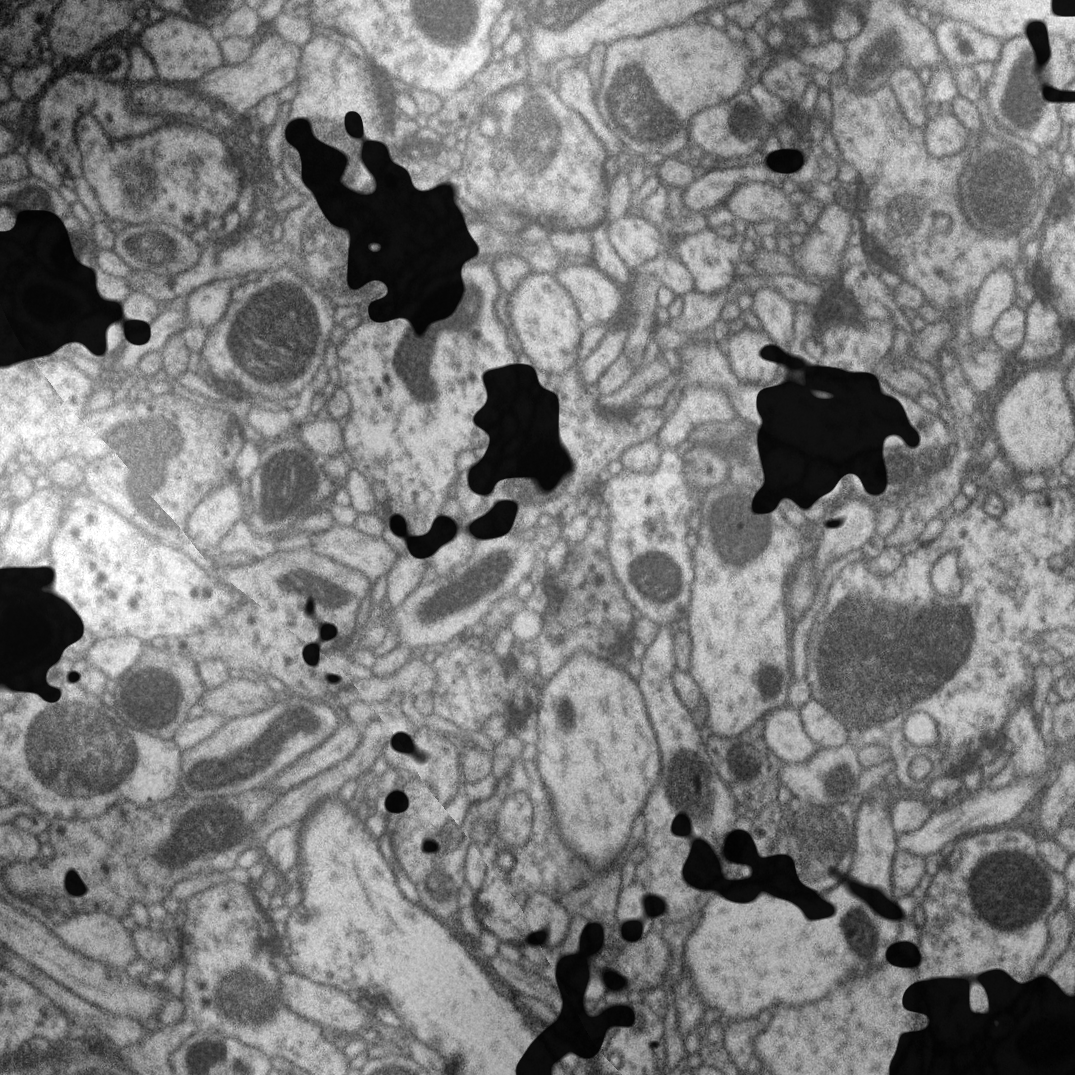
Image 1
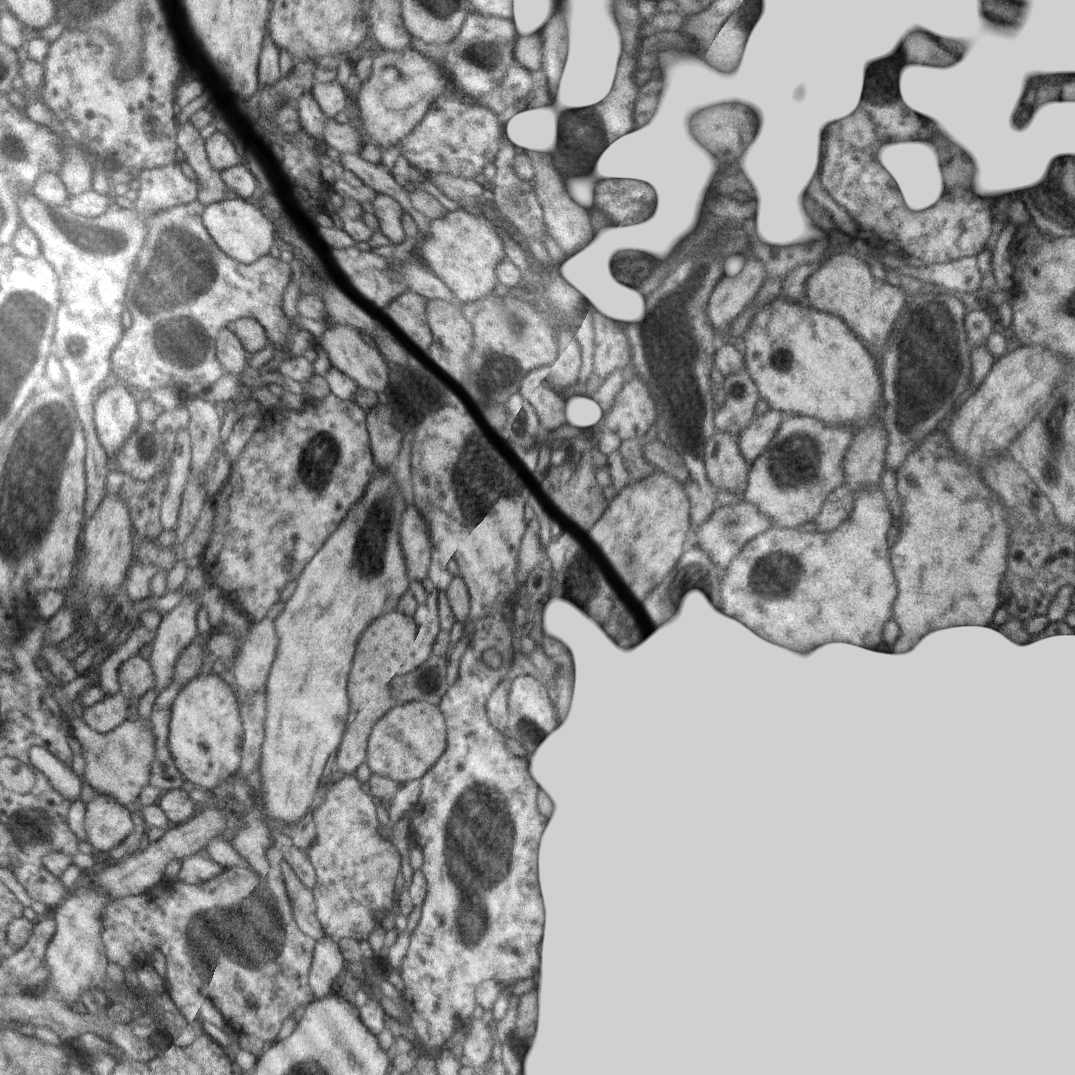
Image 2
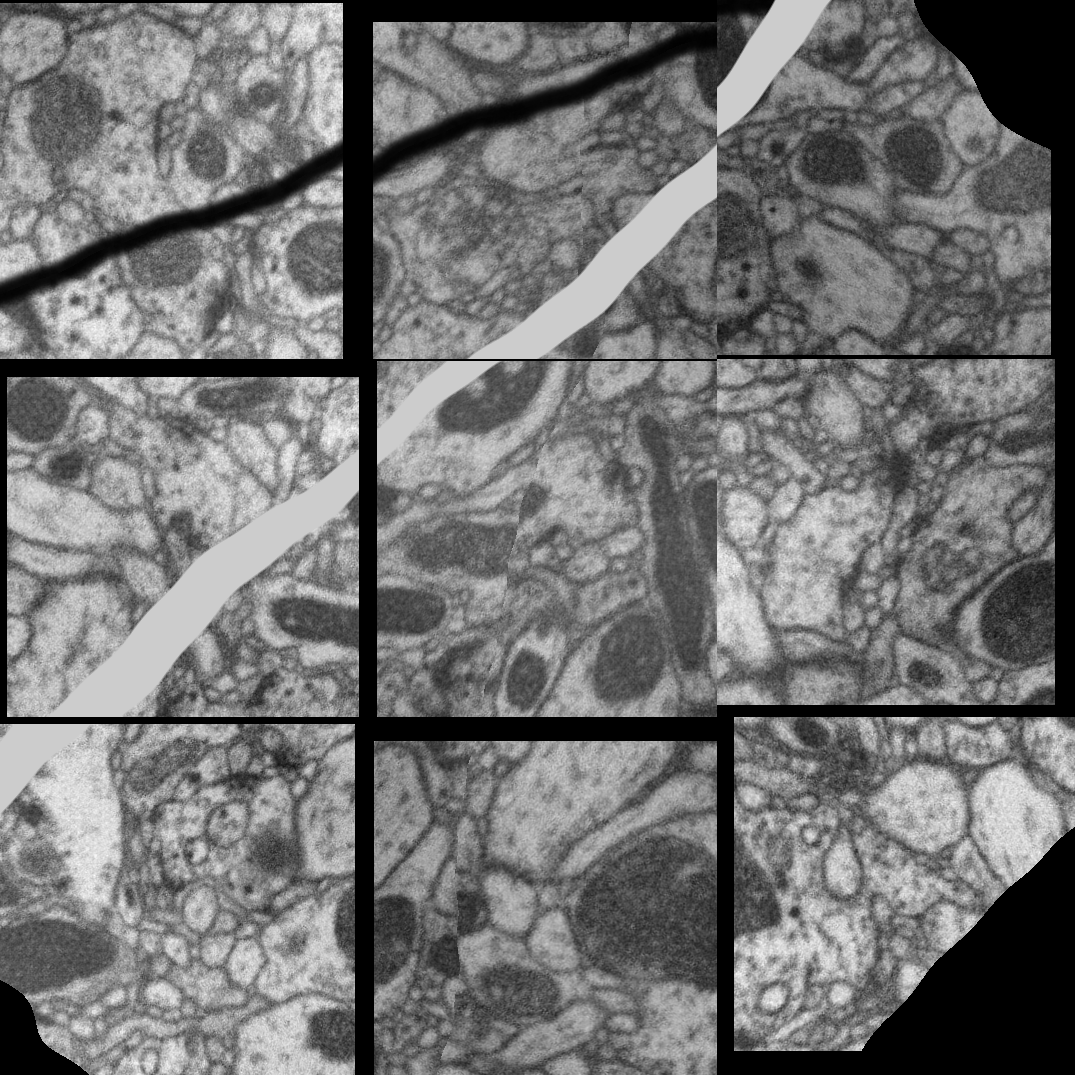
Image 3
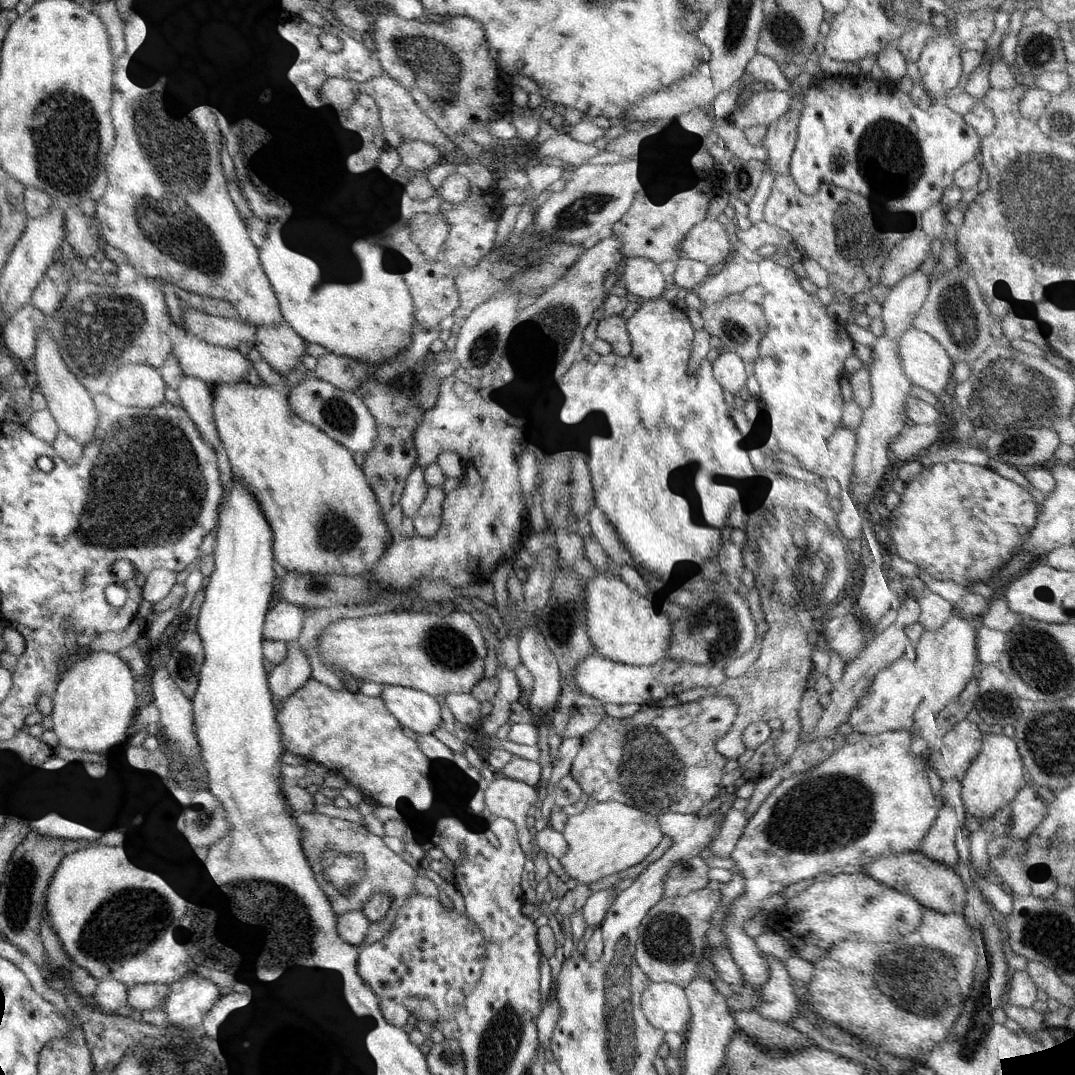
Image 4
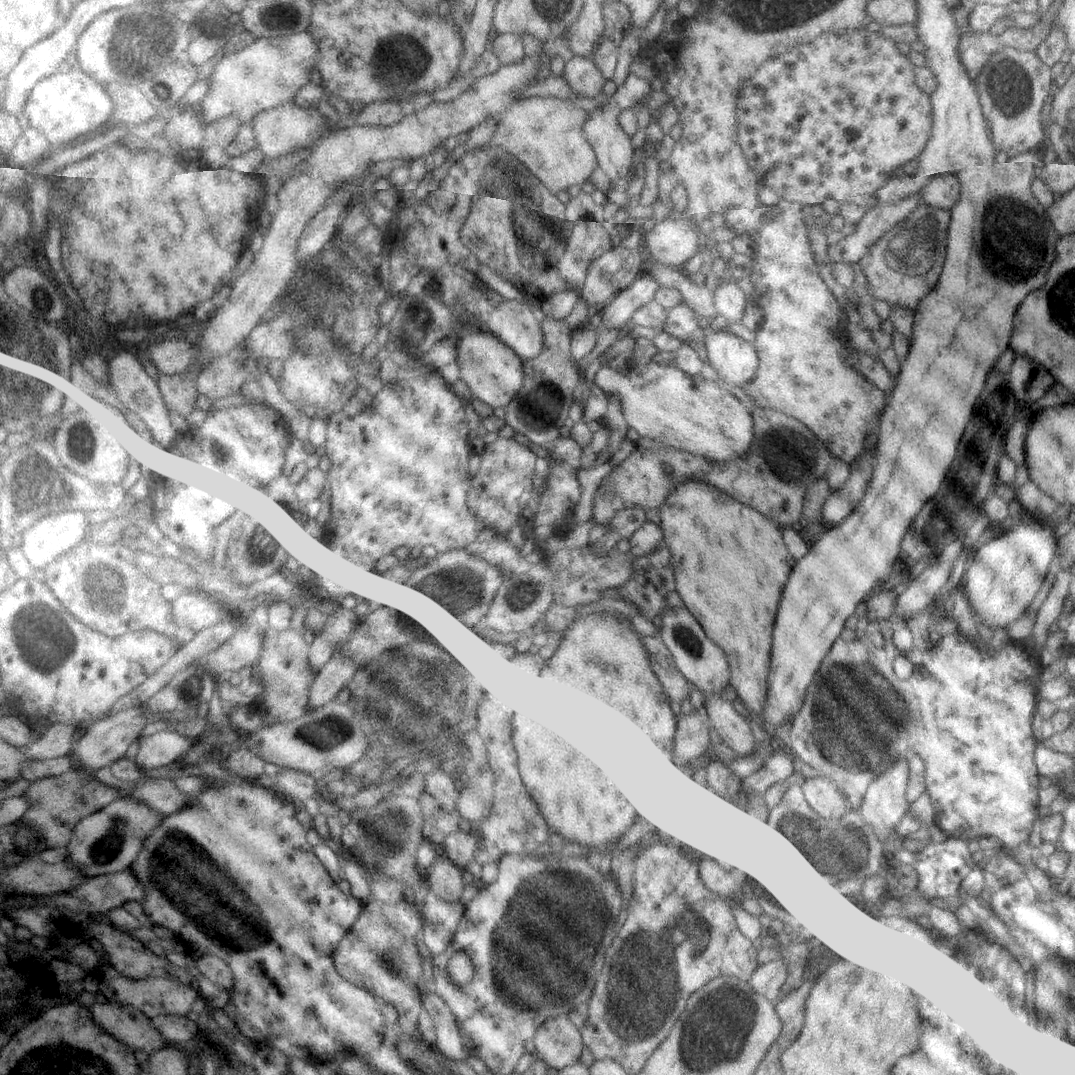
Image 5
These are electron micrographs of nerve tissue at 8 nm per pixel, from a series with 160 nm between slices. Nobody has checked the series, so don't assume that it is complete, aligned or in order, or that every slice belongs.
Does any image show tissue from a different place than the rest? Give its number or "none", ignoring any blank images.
2

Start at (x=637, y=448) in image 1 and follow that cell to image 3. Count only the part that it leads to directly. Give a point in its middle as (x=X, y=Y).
(x=586, y=563)

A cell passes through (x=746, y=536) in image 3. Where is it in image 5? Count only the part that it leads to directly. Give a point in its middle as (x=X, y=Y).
(x=732, y=358)

